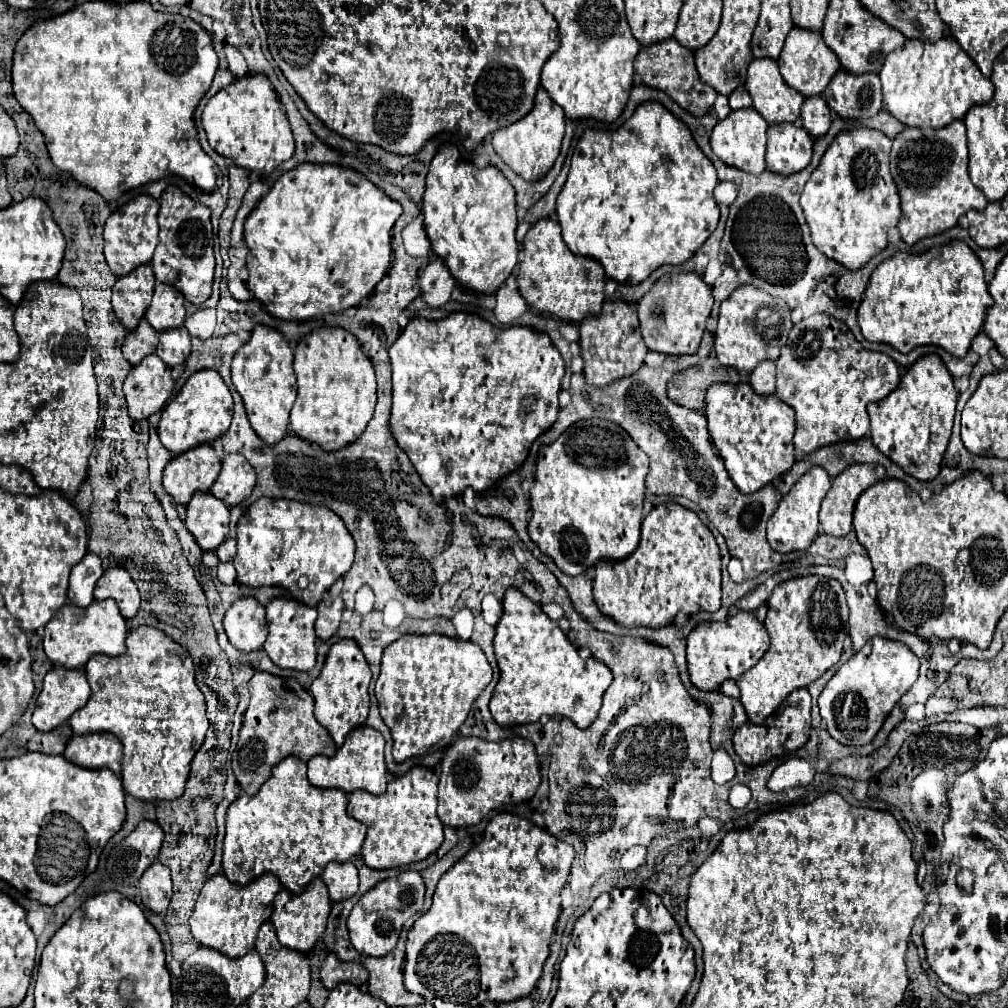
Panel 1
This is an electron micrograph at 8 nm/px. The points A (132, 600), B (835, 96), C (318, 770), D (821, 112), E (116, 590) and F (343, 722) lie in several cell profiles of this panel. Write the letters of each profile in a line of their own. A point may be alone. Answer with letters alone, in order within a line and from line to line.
A E
B
C
D
F

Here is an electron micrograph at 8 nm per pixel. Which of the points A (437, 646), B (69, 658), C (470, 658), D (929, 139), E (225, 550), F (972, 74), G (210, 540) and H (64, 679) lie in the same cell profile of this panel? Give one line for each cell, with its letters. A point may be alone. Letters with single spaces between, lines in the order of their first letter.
A C
B
D
E
F
G
H

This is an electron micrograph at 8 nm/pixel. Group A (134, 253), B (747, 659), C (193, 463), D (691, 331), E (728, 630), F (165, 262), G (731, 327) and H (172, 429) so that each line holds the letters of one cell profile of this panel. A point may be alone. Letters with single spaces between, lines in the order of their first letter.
A
B E
C
D
F
G
H

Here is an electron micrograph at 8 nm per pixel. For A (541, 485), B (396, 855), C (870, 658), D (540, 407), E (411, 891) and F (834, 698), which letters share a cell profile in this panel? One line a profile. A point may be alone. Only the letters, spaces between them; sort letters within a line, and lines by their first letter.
A
B
C F
D
E

